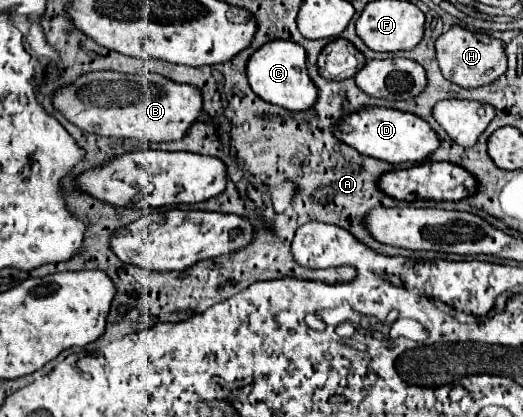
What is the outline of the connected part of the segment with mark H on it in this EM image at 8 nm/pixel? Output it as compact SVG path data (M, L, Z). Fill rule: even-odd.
M452 26L436 40L436 58L444 78L462 88L480 88L498 80L506 72L504 44L490 34L470 32L462 26Z

